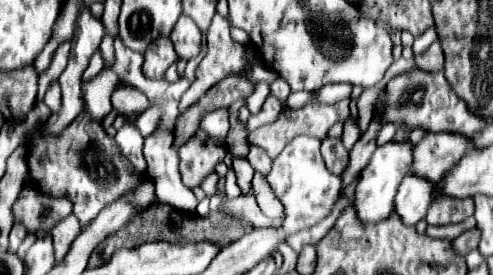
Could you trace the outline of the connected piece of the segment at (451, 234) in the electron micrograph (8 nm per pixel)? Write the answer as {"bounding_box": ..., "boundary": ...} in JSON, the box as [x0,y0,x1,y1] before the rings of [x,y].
{"bounding_box":[427,218,475,240],"boundary":[[[467,218],[459,224],[449,224],[449,226],[427,226],[427,236],[443,238],[443,240],[455,240],[461,232],[471,230],[473,226],[475,226],[475,218]]]}

